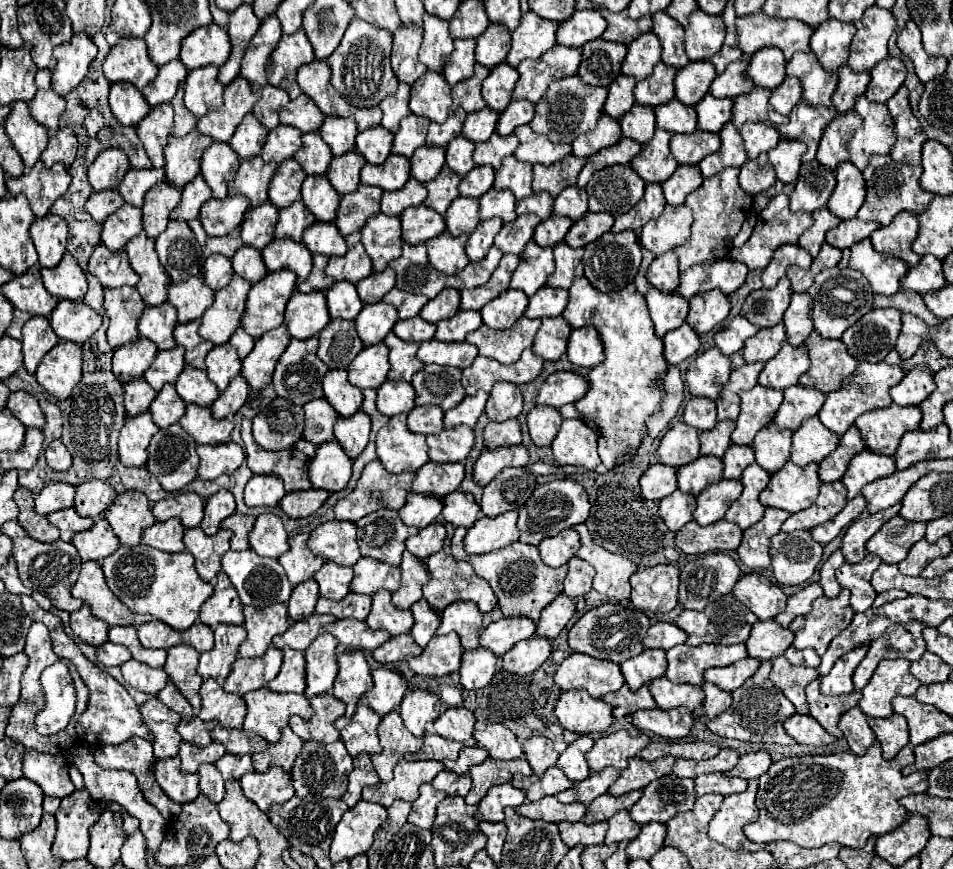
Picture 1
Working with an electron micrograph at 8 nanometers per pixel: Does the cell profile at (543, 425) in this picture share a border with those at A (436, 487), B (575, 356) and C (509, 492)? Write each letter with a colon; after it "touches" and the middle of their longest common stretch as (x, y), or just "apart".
A: apart
B: apart
C: apart

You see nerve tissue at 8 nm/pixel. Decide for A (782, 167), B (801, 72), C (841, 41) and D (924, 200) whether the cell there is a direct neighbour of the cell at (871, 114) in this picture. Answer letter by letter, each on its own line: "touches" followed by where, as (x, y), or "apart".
A: apart
B: apart
C: apart
D: touches (872, 156)

